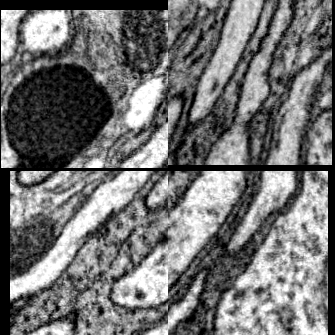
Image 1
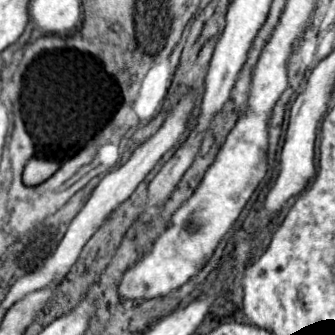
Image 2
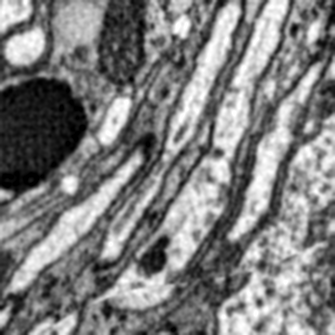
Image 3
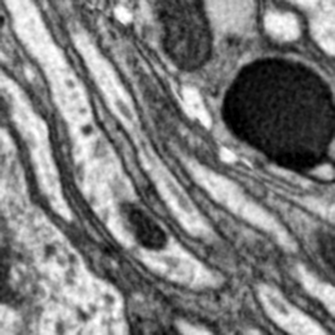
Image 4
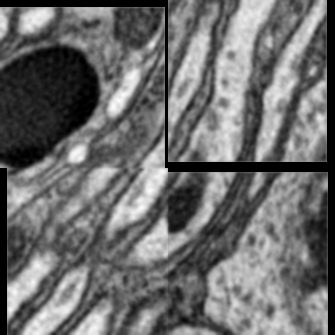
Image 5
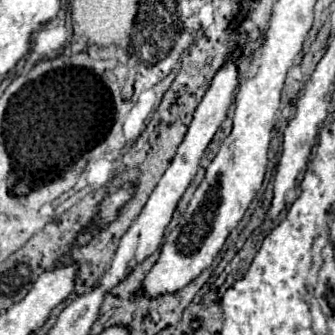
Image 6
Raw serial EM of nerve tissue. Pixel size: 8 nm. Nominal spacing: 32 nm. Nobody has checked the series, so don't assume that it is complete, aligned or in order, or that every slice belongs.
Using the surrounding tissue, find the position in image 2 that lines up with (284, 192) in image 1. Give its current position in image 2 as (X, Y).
(304, 175)

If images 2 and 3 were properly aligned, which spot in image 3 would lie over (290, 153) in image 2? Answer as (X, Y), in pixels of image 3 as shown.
(252, 192)

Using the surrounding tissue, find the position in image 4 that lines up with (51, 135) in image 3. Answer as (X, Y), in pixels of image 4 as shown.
(259, 118)

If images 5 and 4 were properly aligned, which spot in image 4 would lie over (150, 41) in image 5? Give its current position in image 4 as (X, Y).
(172, 64)

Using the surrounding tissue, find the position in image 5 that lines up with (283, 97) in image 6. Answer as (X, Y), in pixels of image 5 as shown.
(258, 64)

